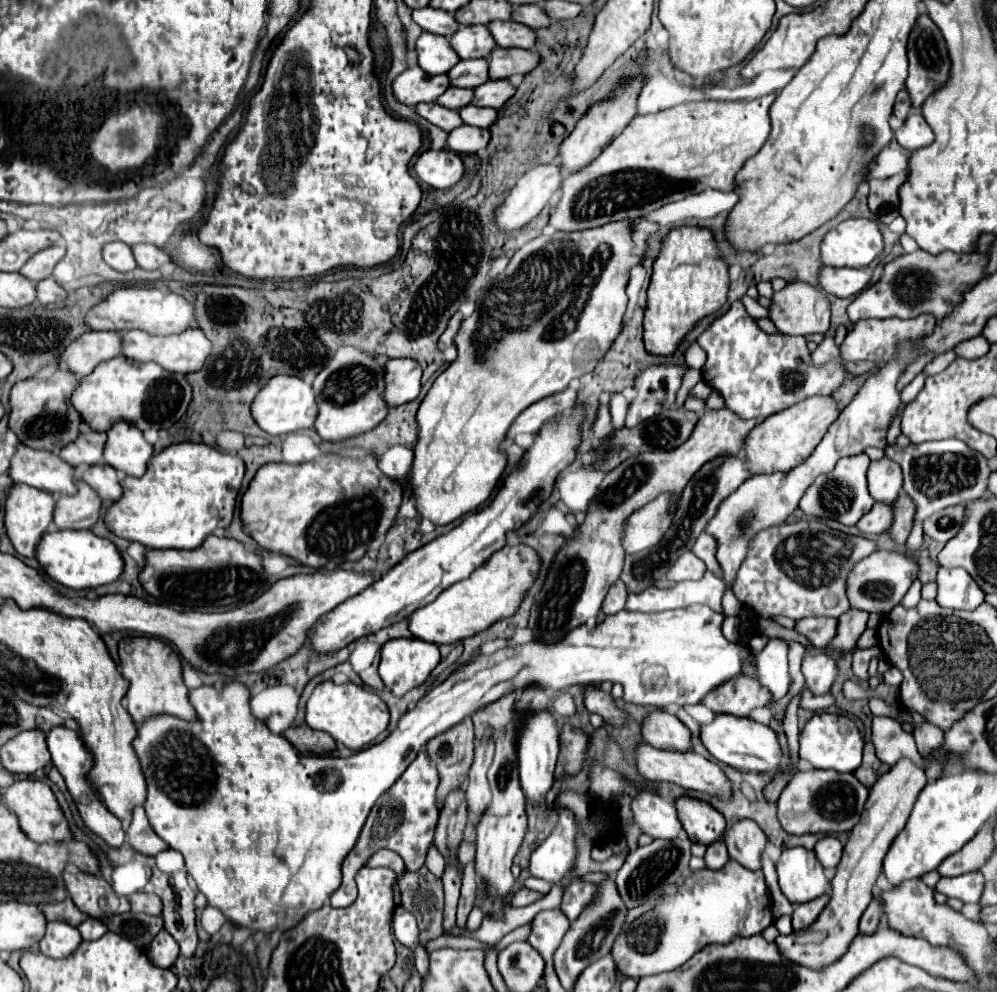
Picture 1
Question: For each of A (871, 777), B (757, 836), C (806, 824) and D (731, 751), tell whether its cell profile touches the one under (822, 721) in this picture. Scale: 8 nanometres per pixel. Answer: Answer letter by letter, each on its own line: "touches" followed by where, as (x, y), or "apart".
A: touches (861, 759)
B: apart
C: touches (831, 769)
D: apart

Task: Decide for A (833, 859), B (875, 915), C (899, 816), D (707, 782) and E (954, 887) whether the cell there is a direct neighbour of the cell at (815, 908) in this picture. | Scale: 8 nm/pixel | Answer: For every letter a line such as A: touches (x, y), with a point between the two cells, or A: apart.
A: apart
B: apart
C: touches (817, 917)
D: apart
E: apart

